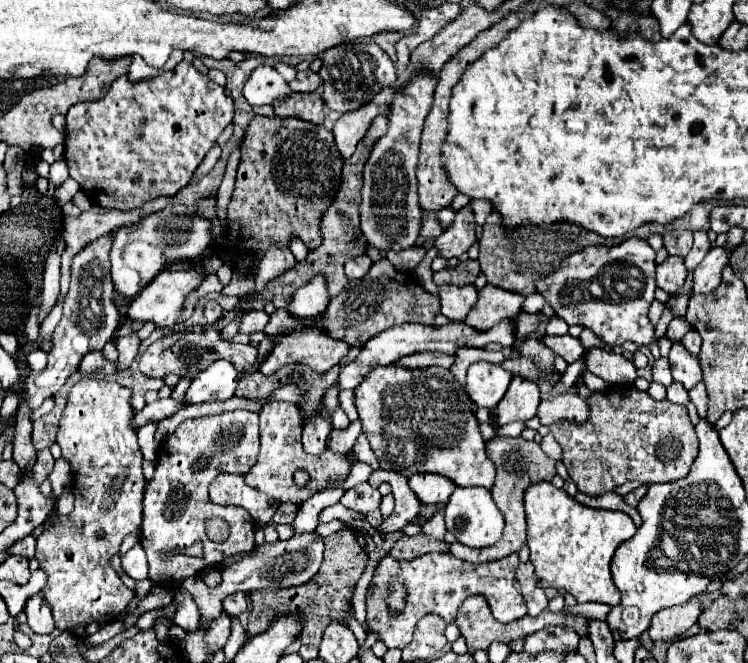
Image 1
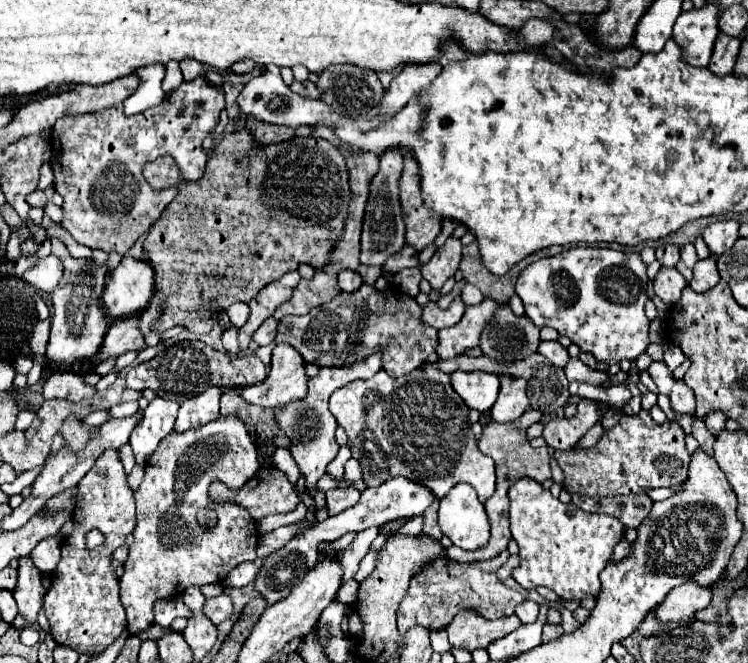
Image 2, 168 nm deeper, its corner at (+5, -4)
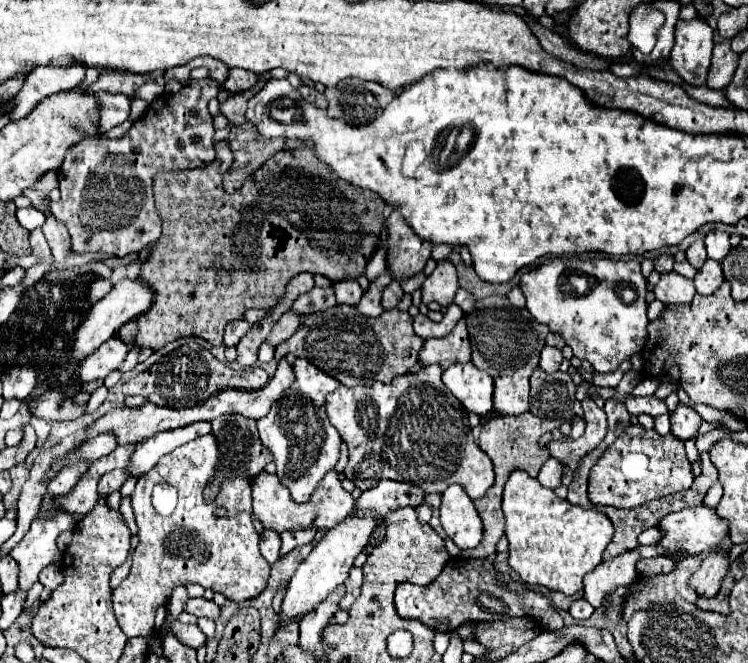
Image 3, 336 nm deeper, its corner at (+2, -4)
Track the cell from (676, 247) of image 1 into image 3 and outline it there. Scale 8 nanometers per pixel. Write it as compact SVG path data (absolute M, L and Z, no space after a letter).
M659 255L657 259L655 259L655 271L659 271L659 273L669 273L669 271L673 271L673 265L675 265L675 259L671 257L671 255Z

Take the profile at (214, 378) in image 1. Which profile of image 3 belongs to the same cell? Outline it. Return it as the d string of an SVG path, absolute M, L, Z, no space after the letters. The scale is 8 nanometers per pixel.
M197 421L193 425L185 425L181 429L171 429L165 433L157 433L155 437L149 437L141 443L137 443L135 453L131 455L131 465L129 465L129 473L133 475L143 475L149 469L153 469L153 465L157 465L157 461L167 455L169 451L173 451L175 447L193 441L199 435L207 435L211 433L211 423L209 421Z

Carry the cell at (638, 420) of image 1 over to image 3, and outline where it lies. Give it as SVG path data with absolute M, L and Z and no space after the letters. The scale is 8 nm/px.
M639 423L629 425L621 437L599 457L589 475L589 499L595 505L613 507L637 507L651 499L671 495L689 489L693 483L691 463L685 455L683 441L677 441L673 433L659 435L655 429L645 429Z

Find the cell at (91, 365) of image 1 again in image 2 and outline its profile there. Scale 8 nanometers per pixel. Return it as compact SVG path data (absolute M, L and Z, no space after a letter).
M54 373L44 383L44 399L68 399L72 403L80 403L90 399L96 389L84 385L84 379L74 373Z

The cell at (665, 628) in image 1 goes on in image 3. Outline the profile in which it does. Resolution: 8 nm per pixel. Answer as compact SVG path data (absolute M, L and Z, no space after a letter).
M717 549L717 553L709 553L699 571L695 575L691 575L689 579L689 587L697 593L697 597L713 597L719 587L721 587L721 579L725 577L729 569L729 559L727 559L727 553L723 549Z

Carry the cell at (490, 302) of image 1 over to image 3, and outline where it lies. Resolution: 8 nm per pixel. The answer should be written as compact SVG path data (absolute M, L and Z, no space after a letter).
M461 319L449 335L441 339L425 341L419 353L419 361L425 365L439 363L443 369L447 369L453 363L469 363L471 343L469 343L469 331L465 327L465 319Z

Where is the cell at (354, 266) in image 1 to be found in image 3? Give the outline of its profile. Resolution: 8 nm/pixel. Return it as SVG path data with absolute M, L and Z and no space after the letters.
M353 279L353 281L337 281L335 283L335 295L337 295L337 303L357 305L357 301L363 295L363 289L357 283L357 279Z

